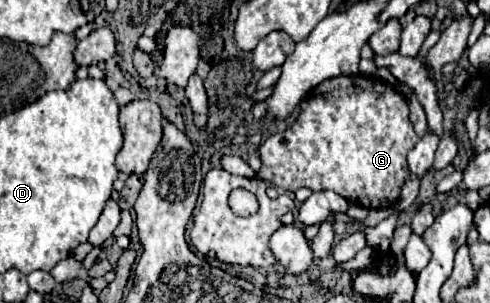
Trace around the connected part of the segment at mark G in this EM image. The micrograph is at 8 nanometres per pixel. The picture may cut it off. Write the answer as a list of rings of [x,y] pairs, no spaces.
[[[374,74],[336,76],[324,80],[302,102],[296,120],[280,134],[272,134],[260,146],[262,168],[258,176],[272,182],[276,188],[296,192],[298,188],[334,190],[352,204],[364,208],[390,208],[398,202],[400,190],[410,176],[406,154],[418,142],[410,122],[408,98],[396,88],[386,84]]]

